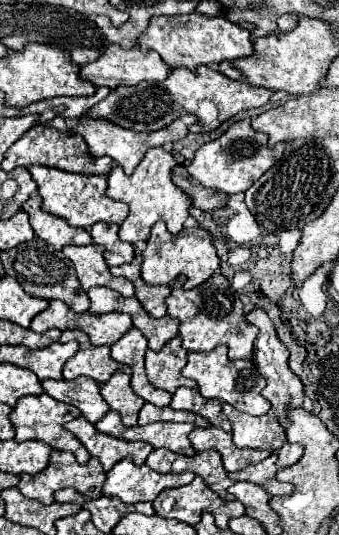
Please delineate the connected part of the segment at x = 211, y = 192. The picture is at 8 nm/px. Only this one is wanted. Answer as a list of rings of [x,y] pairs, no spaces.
[[[173,175],[173,183],[185,191],[185,195],[191,199],[193,207],[201,209],[201,211],[211,211],[211,209],[219,209],[225,207],[227,195],[223,195],[221,191],[215,189],[205,189],[203,185],[195,185],[179,175]]]

